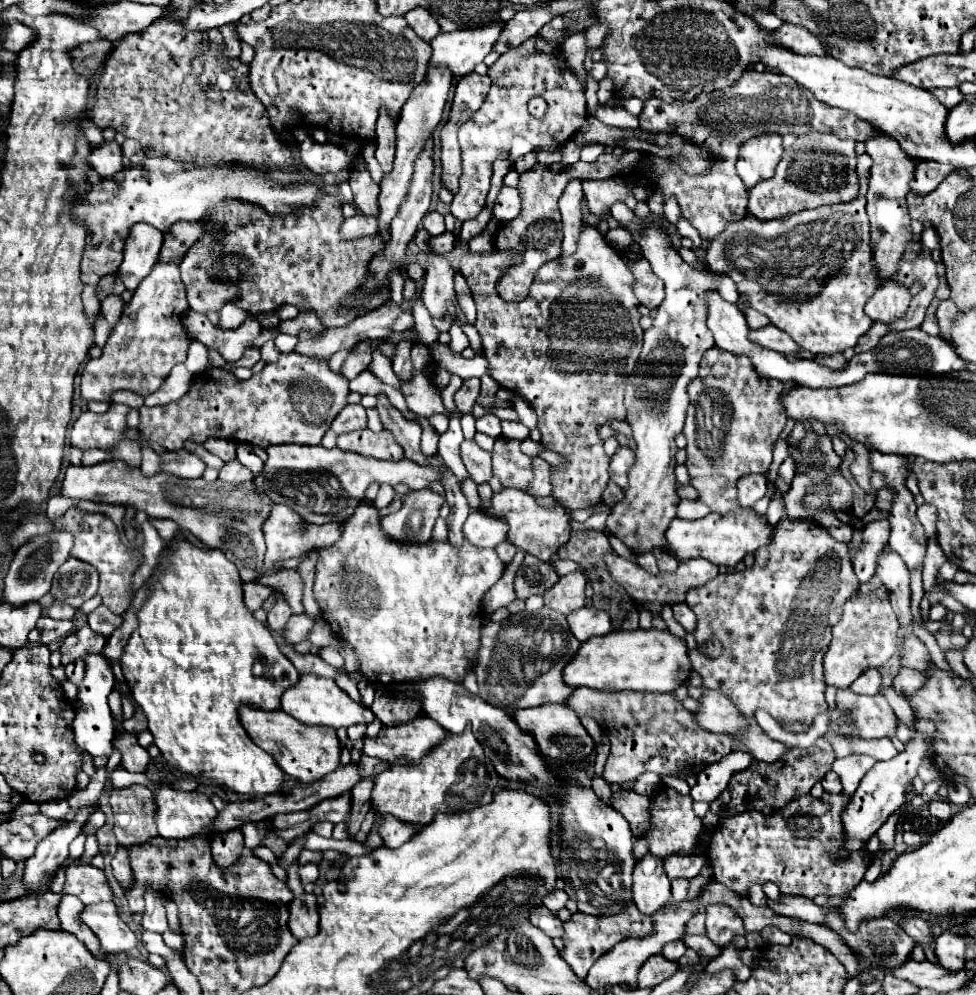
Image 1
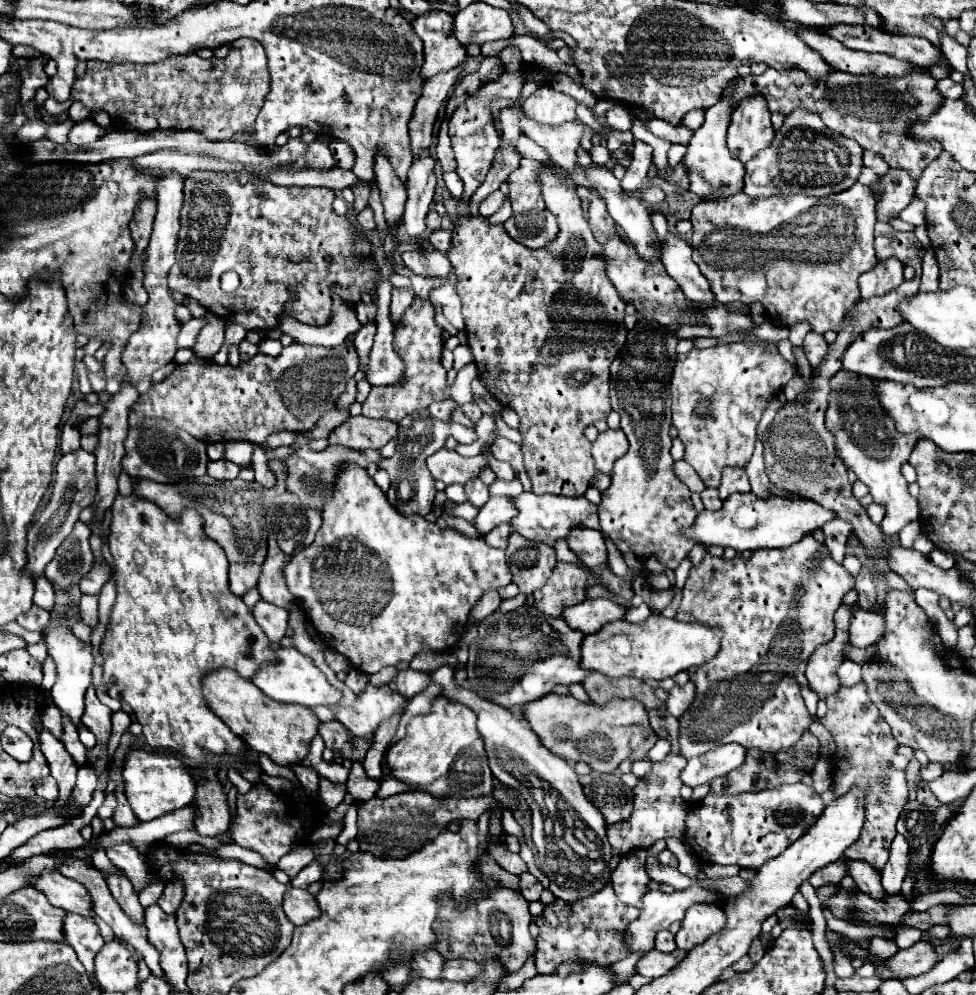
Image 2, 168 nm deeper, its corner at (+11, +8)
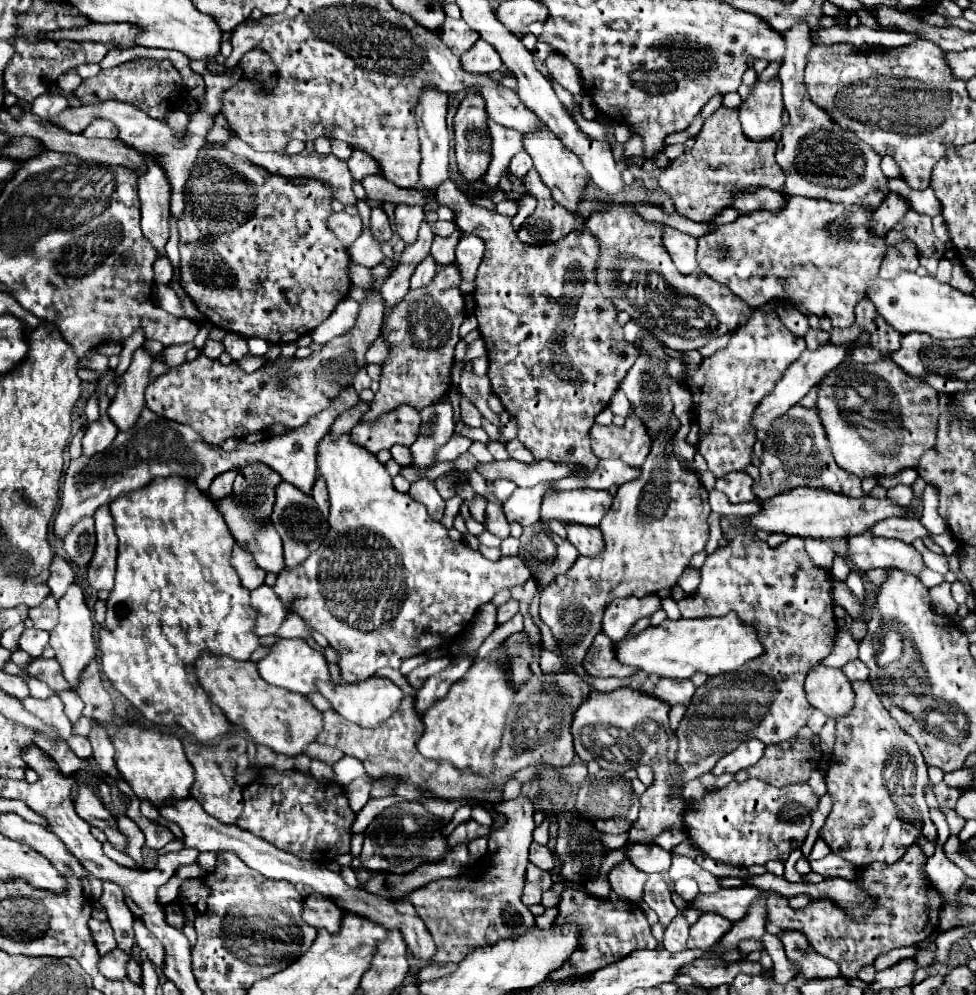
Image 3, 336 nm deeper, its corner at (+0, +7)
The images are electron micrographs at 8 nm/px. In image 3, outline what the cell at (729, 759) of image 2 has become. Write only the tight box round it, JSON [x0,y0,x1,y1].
[712,738,766,776]

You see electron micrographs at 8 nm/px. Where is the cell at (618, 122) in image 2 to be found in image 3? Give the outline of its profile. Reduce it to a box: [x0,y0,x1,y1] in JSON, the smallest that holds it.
[658,108,786,222]

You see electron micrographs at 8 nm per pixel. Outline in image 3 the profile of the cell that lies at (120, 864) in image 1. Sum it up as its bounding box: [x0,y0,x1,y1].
[134,920,164,968]

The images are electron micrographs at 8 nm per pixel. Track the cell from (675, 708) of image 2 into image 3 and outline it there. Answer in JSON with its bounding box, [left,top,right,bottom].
[654,678,696,706]

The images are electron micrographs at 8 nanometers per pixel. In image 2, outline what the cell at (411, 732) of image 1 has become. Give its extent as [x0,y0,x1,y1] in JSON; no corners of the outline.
[331,687,407,737]

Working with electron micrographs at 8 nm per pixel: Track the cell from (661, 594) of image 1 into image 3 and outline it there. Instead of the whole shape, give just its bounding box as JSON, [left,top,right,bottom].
[566,524,604,556]

